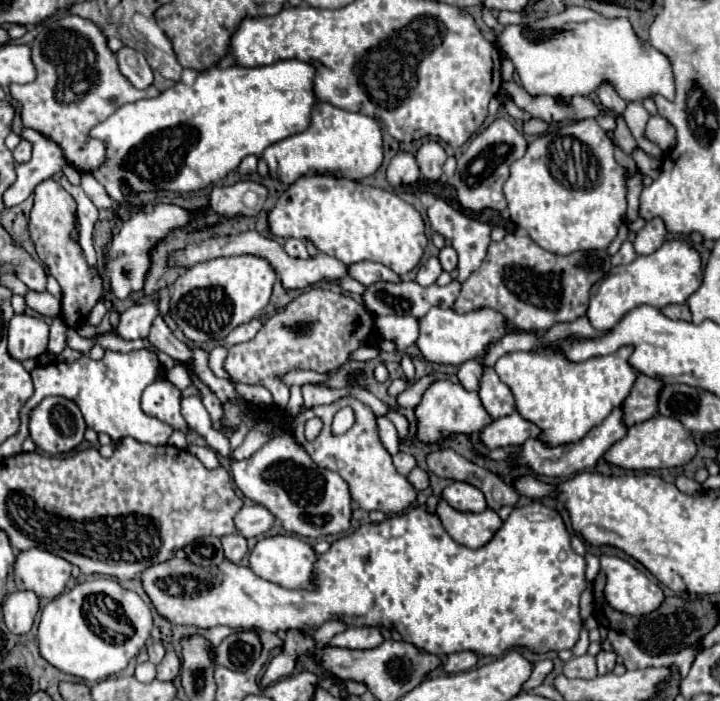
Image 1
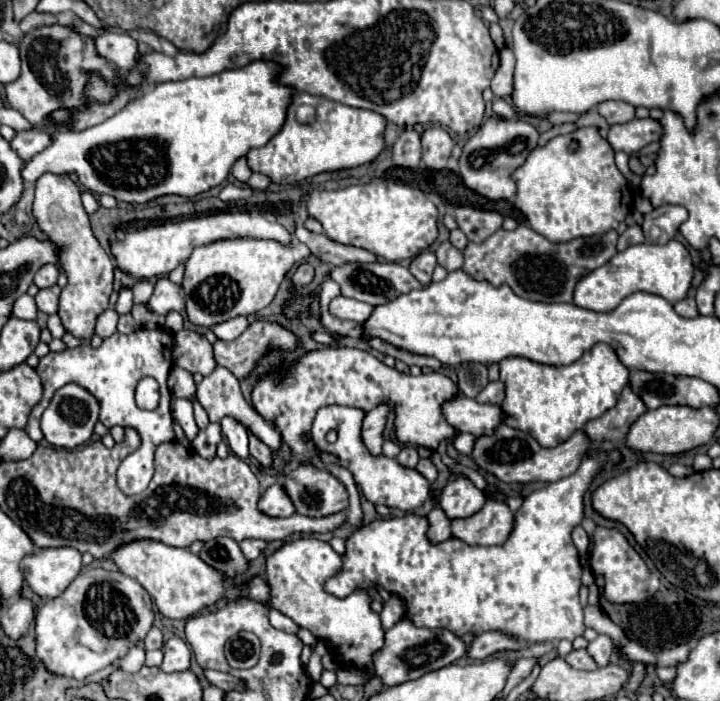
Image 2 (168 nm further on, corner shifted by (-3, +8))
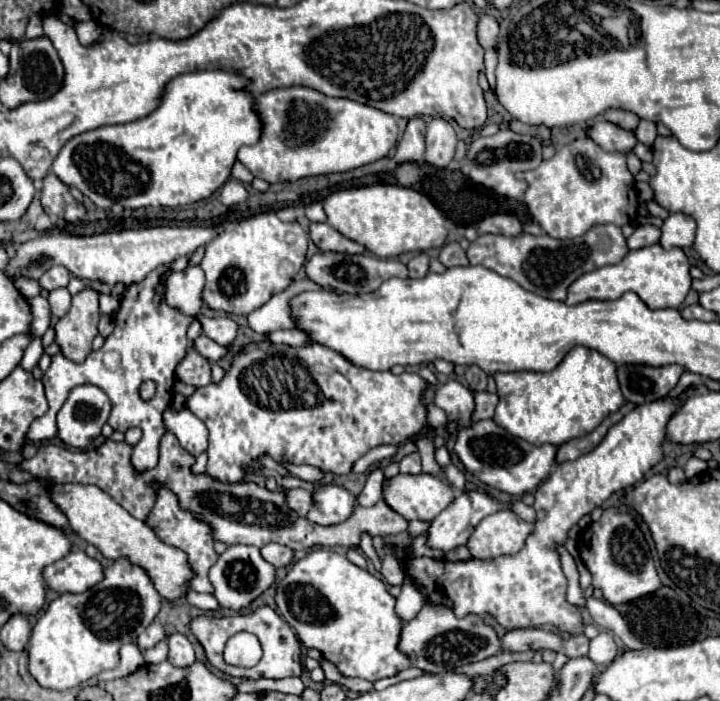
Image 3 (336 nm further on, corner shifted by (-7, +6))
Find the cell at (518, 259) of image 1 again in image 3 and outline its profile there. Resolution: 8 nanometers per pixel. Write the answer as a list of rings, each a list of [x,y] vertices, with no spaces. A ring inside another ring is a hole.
[[[601,224],[591,228],[587,234],[571,240],[555,240],[547,234],[519,234],[519,236],[495,236],[483,234],[475,242],[469,244],[467,258],[471,266],[485,266],[505,278],[513,278],[521,288],[551,300],[565,300],[569,286],[599,266],[617,264],[629,252],[625,244],[625,236],[619,226]]]

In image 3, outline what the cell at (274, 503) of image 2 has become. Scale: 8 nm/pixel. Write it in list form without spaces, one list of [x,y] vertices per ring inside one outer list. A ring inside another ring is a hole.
[[[293,488],[293,490],[287,490],[285,492],[285,504],[297,512],[299,516],[305,516],[313,504],[311,500],[311,492],[305,490],[305,488]]]

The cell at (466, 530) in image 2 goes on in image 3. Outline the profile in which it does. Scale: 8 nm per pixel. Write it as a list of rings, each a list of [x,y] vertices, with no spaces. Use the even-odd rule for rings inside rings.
[[[499,510],[483,518],[469,536],[467,548],[473,558],[495,558],[501,554],[517,554],[533,524],[521,520],[511,510]]]

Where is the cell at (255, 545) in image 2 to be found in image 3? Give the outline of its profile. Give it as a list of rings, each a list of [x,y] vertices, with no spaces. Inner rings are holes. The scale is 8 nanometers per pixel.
[[[269,542],[261,548],[261,556],[273,564],[275,568],[281,568],[281,566],[287,566],[293,558],[293,550],[287,548],[287,546],[281,546],[281,544],[275,544],[275,542]]]

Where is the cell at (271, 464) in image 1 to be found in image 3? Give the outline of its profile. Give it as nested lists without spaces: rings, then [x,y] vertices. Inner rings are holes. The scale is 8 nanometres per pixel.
[[[321,484],[313,492],[313,506],[307,518],[311,522],[331,526],[345,522],[351,516],[353,508],[355,508],[355,496],[349,490],[337,484]]]

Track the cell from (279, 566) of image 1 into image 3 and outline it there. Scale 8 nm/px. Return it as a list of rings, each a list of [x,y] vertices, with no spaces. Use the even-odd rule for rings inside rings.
[[[315,548],[303,560],[295,562],[287,576],[277,584],[275,602],[283,620],[295,628],[305,648],[317,648],[325,660],[335,664],[341,674],[365,680],[379,680],[409,668],[409,660],[397,650],[401,620],[395,614],[395,598],[387,592],[385,582],[371,576],[367,570],[351,564],[343,554],[329,548]]]

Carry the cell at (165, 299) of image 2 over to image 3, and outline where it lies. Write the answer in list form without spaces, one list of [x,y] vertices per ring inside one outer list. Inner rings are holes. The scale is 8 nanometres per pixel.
[[[199,266],[185,268],[183,272],[175,272],[167,280],[165,302],[183,314],[197,316],[201,310],[201,290],[203,290],[203,270]]]

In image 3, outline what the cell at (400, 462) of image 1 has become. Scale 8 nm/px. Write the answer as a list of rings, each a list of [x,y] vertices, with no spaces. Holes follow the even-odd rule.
[[[407,454],[399,462],[399,470],[403,474],[421,474],[421,458],[419,458],[419,454]]]

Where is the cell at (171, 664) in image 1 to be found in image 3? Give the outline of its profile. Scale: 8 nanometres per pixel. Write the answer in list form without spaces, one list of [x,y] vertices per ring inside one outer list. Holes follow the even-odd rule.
[[[171,634],[167,638],[169,642],[169,662],[177,668],[185,668],[191,666],[195,662],[195,654],[193,654],[193,646],[191,642],[183,636],[183,634]]]

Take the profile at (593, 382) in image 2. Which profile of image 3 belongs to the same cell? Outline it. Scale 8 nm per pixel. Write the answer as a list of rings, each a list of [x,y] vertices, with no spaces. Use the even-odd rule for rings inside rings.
[[[575,346],[551,372],[497,372],[493,378],[499,394],[493,420],[509,434],[535,446],[561,446],[571,438],[585,436],[625,404],[615,364],[601,352],[585,346]]]

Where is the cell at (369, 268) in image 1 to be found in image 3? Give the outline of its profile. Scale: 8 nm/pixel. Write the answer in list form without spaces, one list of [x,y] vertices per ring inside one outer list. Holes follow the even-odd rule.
[[[319,222],[319,224],[311,224],[309,228],[309,236],[313,240],[313,244],[319,248],[319,250],[329,250],[329,252],[341,252],[341,254],[365,254],[367,250],[341,236],[335,228],[331,228],[327,222]]]

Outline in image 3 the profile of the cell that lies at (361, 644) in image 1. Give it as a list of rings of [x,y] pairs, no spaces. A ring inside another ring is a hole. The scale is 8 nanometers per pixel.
[[[403,584],[401,594],[395,602],[395,610],[401,622],[409,622],[411,618],[415,618],[423,606],[425,606],[425,598],[421,596],[421,592],[413,584]]]

